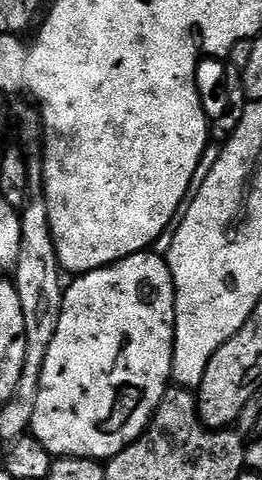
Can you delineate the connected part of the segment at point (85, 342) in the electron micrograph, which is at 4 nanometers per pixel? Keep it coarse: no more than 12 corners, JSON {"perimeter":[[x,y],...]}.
{"perimeter":[[165,255],[71,279],[38,379],[51,457],[109,461],[172,380]]}

